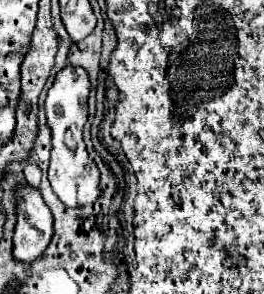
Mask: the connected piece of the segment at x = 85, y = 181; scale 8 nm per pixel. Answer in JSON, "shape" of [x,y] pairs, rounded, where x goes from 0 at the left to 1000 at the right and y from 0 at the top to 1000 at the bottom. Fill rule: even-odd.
{"shape":[[[250,221],[235,241],[220,241],[167,350],[182,432],[197,446],[197,541],[182,609],[205,656],[250,704],[318,704],[371,677],[371,568],[333,534],[326,493],[311,480],[311,432],[333,405],[333,310],[333,248],[311,228]]]}

